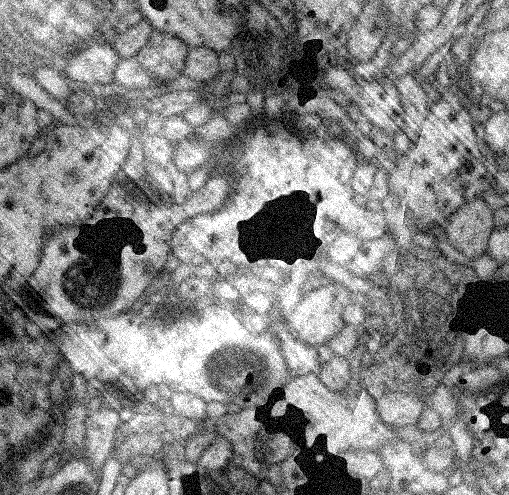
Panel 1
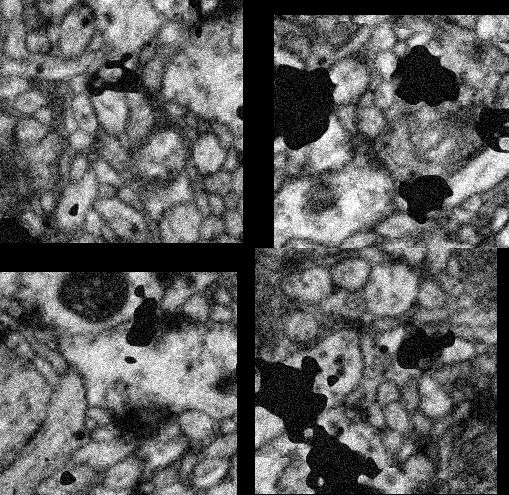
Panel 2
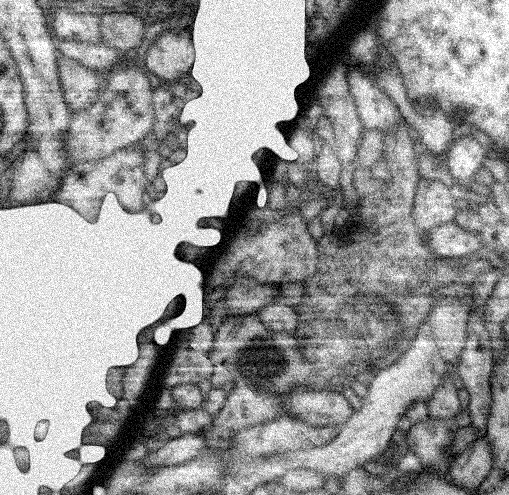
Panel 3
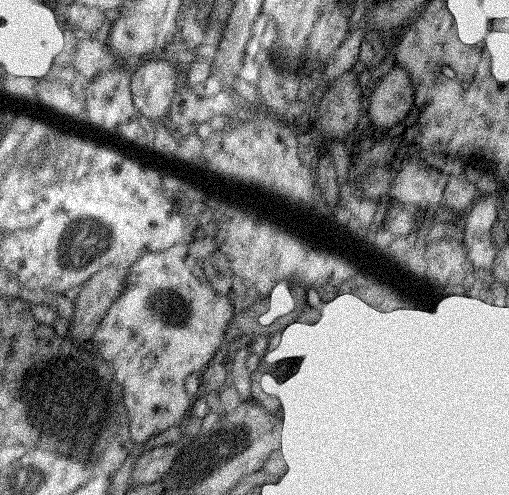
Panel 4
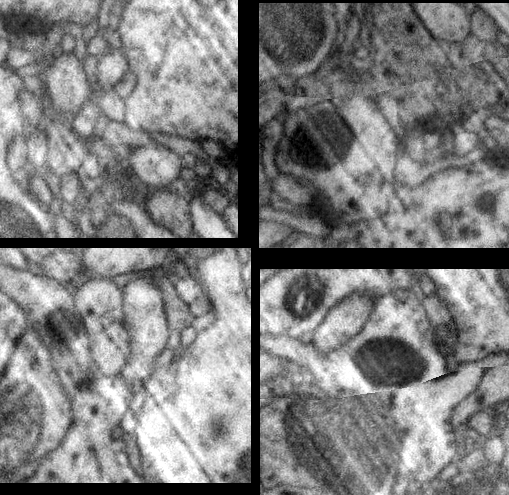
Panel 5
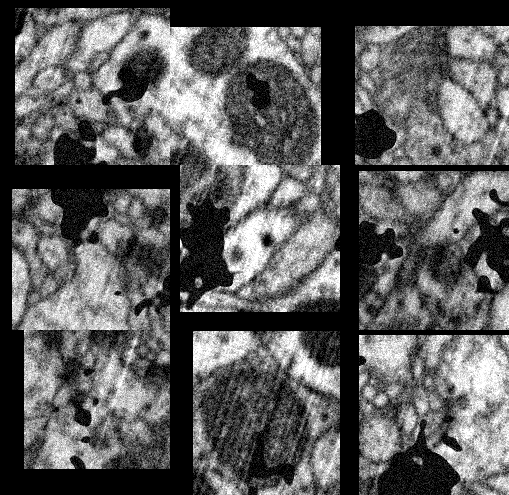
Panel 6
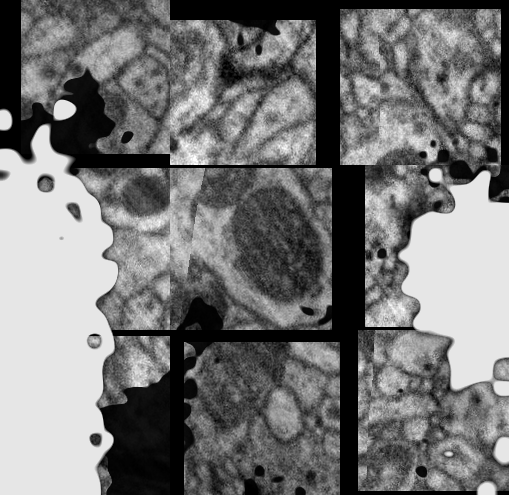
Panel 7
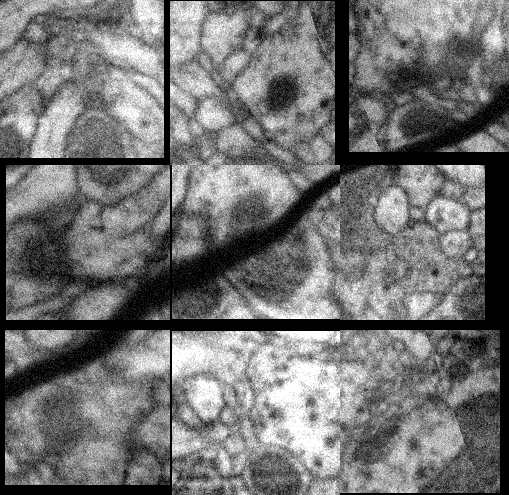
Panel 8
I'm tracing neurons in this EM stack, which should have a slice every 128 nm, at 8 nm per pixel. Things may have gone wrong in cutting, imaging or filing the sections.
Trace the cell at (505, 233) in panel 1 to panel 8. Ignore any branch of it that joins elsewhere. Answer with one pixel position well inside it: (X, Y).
(392, 214)

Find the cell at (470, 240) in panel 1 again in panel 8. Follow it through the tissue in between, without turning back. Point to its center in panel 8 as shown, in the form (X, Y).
(420, 177)

